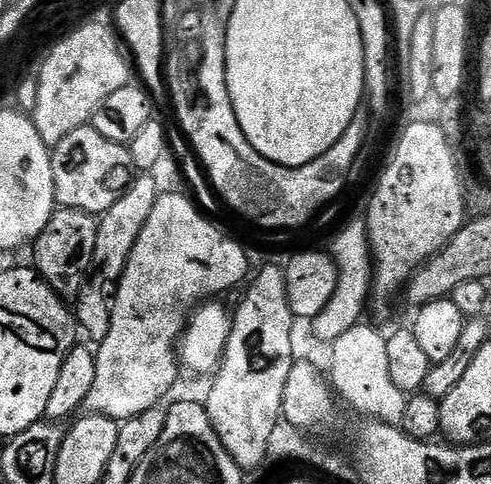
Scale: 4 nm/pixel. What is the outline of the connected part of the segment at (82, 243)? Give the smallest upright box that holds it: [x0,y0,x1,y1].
[32,206,98,300]

